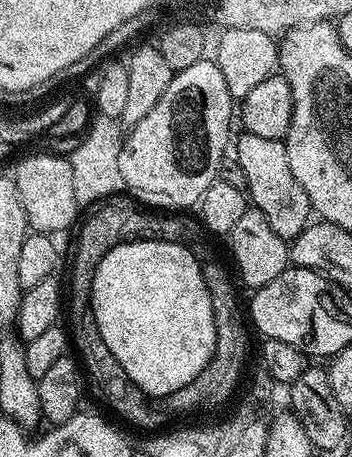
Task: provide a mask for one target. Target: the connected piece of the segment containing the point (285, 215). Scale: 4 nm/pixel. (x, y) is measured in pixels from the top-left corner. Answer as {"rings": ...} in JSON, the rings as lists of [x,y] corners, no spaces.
{"rings":[[[244,132],[235,137],[236,160],[240,163],[240,172],[244,175],[246,195],[251,207],[266,214],[266,222],[274,229],[274,234],[291,242],[310,223],[313,215],[312,204],[306,198],[306,190],[298,186],[298,178],[290,171],[290,158],[286,158],[286,146],[283,140],[258,138],[258,134]]]}

